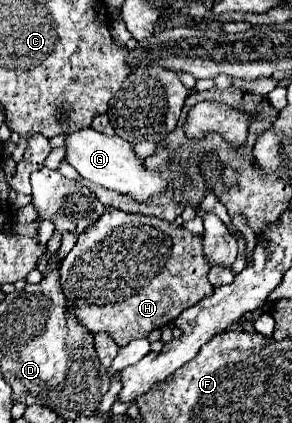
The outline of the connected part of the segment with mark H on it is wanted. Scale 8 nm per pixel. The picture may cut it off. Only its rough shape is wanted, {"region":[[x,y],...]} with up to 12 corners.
{"region":[[108,209],[62,259],[120,347],[212,295],[200,235]]}

